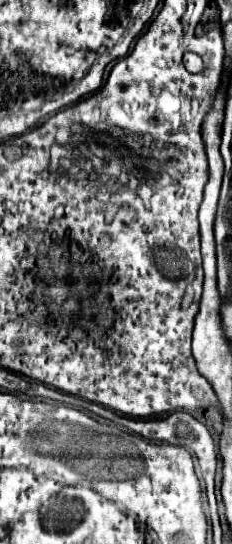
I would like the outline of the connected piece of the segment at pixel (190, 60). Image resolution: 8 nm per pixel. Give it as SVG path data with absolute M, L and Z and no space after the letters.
M185 53L183 55L183 65L189 73L201 73L205 69L203 65L203 59L197 55L197 53Z

